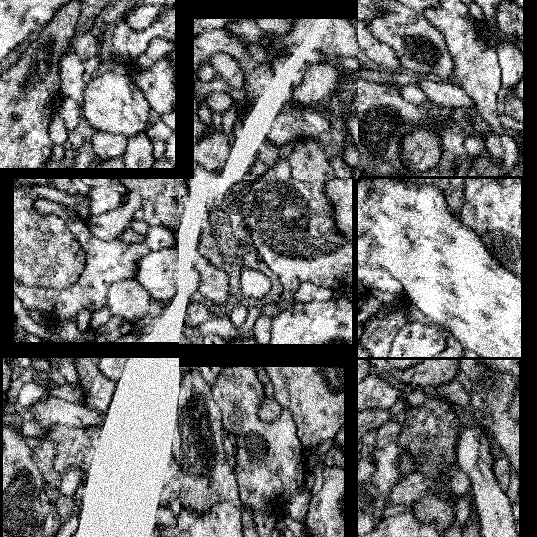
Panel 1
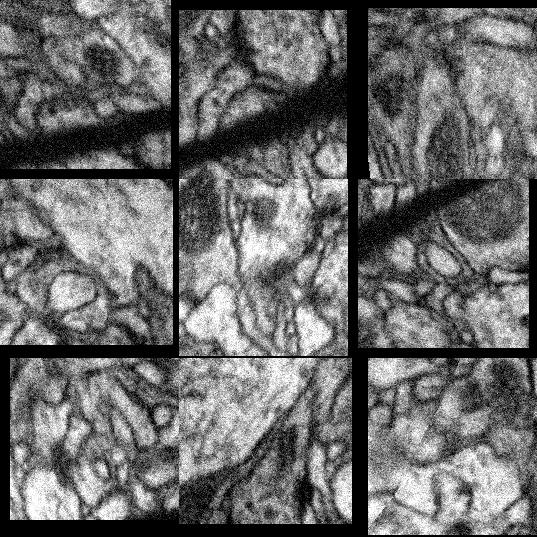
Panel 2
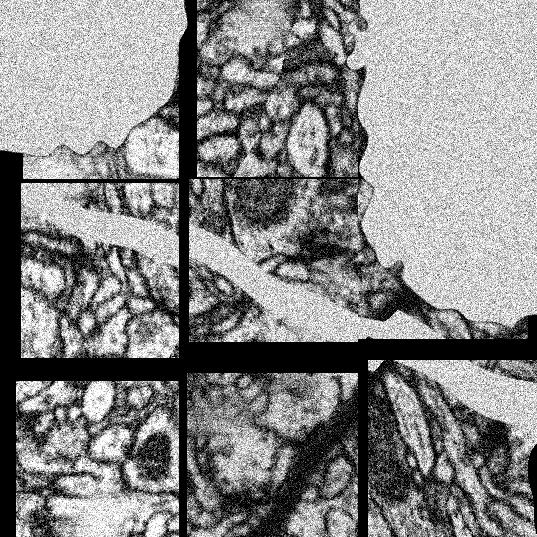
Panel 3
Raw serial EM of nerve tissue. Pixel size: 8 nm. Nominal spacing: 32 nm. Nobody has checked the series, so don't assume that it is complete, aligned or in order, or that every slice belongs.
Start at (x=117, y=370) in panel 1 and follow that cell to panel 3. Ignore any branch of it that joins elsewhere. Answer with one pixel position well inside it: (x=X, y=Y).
(x=112, y=445)

